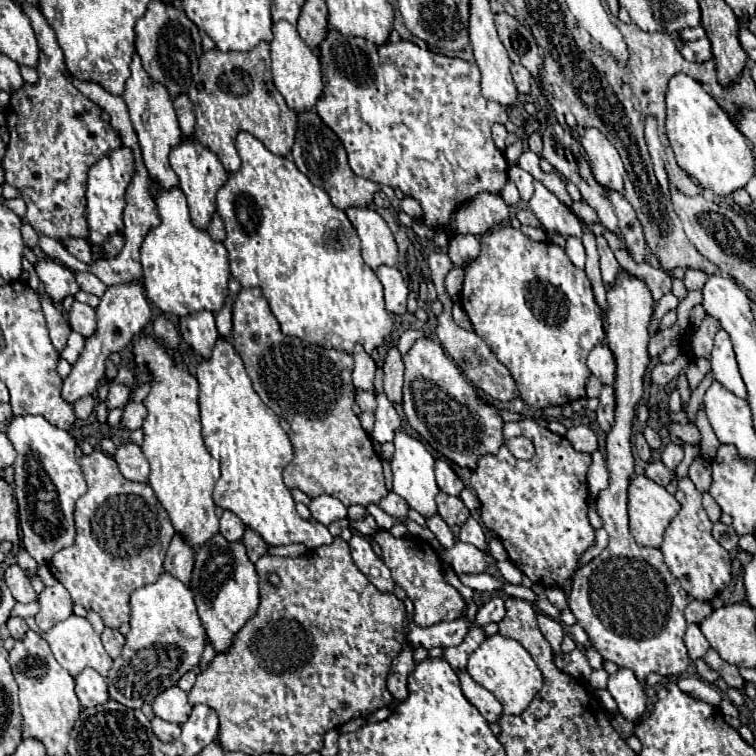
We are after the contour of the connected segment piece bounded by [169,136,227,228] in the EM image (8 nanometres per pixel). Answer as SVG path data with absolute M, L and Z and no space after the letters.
M183 136L181 142L171 150L169 160L171 160L171 168L179 176L179 188L187 196L189 214L191 214L193 222L199 228L205 228L211 220L211 214L215 212L215 194L227 180L227 172L225 172L221 160L209 148L201 146L195 136Z

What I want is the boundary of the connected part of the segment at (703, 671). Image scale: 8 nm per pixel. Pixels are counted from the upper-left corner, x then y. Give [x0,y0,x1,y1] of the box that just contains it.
[695,660,719,684]

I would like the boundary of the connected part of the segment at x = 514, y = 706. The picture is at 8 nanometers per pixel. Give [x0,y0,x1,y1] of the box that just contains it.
[467,634,543,714]

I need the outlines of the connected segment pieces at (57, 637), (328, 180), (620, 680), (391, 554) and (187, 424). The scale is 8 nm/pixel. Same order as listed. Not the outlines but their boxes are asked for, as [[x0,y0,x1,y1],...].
[[25,614,113,676],[291,110,379,210],[607,668,647,722],[375,530,465,628],[131,336,219,546]]

